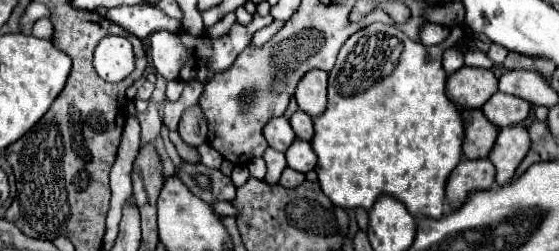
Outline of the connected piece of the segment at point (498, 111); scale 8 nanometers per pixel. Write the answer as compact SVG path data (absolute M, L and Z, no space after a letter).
M494 93L482 107L484 115L500 129L510 127L512 123L516 125L522 123L528 117L530 109L532 109L532 103L506 93Z

